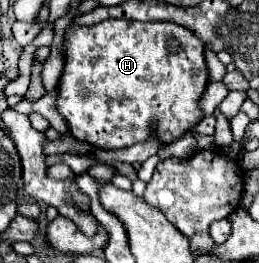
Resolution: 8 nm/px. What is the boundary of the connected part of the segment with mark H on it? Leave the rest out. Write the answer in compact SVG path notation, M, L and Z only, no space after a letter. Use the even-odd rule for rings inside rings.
M105 20L105 22L99 22L99 24L93 24L93 26L77 26L73 28L73 32L69 32L69 56L65 56L65 70L61 74L61 86L59 86L59 98L57 98L57 110L59 114L67 120L67 126L73 134L75 140L81 140L81 142L87 142L95 148L101 148L101 150L119 150L119 148L129 148L137 142L145 142L149 136L151 136L151 130L149 130L149 124L151 120L157 120L157 138L161 144L171 144L175 140L179 140L181 136L185 136L189 130L193 130L201 120L203 120L203 110L199 108L199 100L207 88L207 82L209 82L209 70L207 70L207 64L205 64L205 56L203 56L203 50L205 50L205 44L201 42L201 38L197 38L193 32L173 24L173 22L135 22L135 20ZM169 38L175 38L181 42L181 52L171 56L167 52L167 40Z

